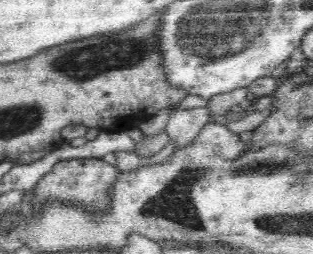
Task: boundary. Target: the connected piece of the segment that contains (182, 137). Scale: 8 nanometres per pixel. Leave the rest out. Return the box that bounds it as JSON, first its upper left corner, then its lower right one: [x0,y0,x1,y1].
[166,108,211,148]

